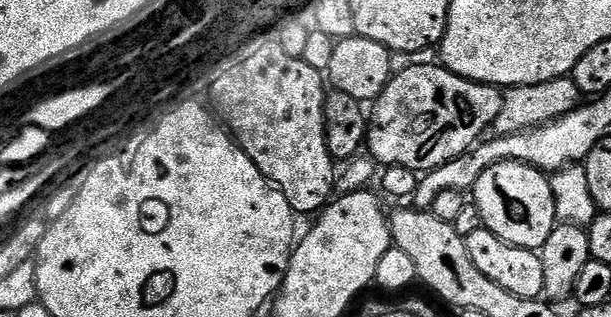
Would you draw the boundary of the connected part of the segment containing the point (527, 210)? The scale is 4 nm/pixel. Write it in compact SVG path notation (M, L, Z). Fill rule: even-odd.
M501 161L488 167L488 171L476 179L472 196L484 228L509 245L541 251L544 243L548 243L548 235L552 235L559 224L550 177L519 161Z

